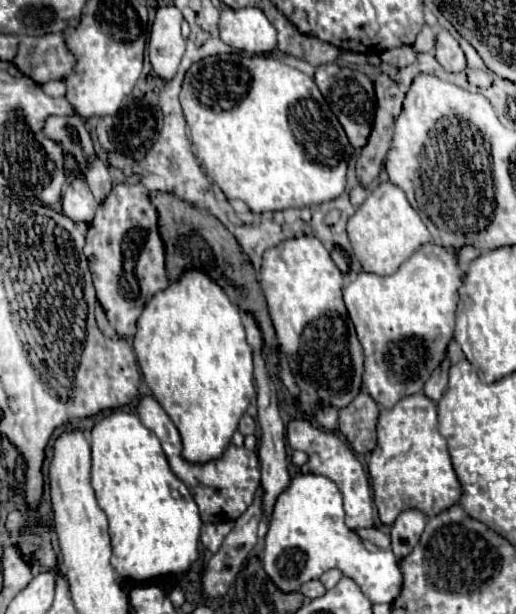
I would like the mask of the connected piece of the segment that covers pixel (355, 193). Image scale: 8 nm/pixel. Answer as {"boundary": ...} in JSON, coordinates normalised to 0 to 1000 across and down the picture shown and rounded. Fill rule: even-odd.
{"boundary":[[[692,301],[676,311],[676,326],[686,339],[682,350],[686,350],[686,347],[690,347],[690,340],[694,340],[694,337],[698,337],[698,334],[709,327],[711,314],[707,311],[709,309],[702,309],[702,301]]]}

